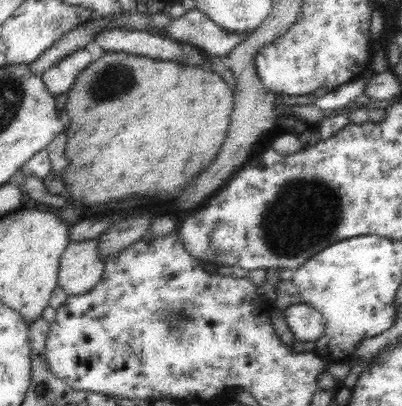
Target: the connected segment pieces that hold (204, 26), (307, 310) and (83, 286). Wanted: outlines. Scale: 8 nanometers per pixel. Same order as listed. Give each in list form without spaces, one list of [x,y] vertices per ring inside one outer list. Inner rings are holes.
[[[196,8],[179,18],[172,18],[166,26],[166,37],[184,44],[192,44],[204,52],[224,59],[234,46],[248,40],[250,33],[228,33],[204,12]]]
[[[305,303],[294,304],[282,310],[286,323],[296,340],[315,342],[324,333],[325,321],[320,312]]]
[[[98,237],[70,241],[60,258],[58,285],[69,296],[82,296],[102,280],[104,264],[98,249]]]

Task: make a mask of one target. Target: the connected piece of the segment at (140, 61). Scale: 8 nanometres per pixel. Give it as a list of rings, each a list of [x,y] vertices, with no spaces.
[[[107,52],[91,62],[78,74],[68,95],[64,112],[70,119],[66,130],[66,157],[70,158],[70,168],[62,178],[70,192],[70,204],[86,206],[89,210],[105,208],[108,202],[128,196],[176,197],[220,152],[234,108],[230,85],[214,71],[127,52]]]

